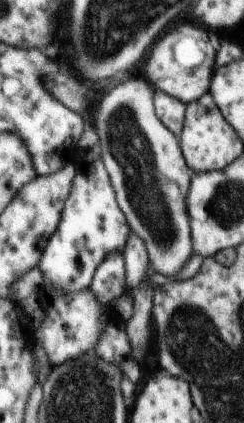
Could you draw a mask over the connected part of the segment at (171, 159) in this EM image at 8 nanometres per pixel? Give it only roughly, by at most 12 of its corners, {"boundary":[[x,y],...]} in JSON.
{"boundary":[[129,79],[95,107],[119,209],[152,269],[173,280],[195,253],[194,172]]}

